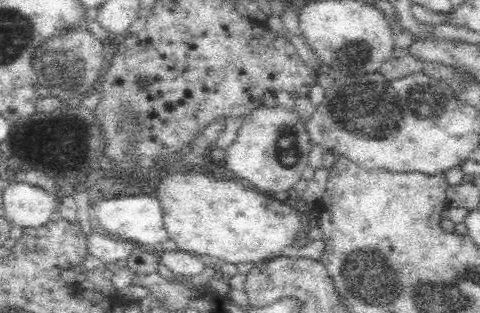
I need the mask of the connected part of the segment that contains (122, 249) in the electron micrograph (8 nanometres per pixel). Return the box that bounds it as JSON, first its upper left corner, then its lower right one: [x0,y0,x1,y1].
[86,231,144,265]

